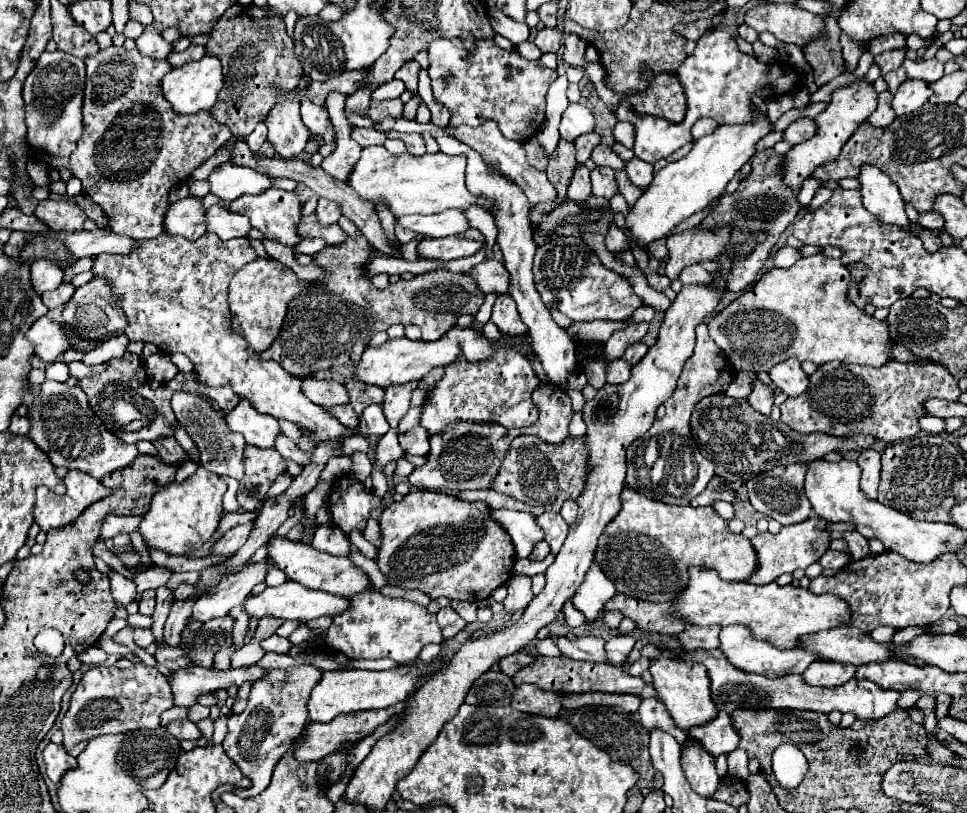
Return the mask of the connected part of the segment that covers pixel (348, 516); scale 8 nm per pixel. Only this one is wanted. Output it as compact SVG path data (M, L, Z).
M348 476L340 478L330 494L330 514L332 522L344 532L350 534L352 530L362 532L366 522L370 520L370 510L382 506L382 500L366 490L358 480Z

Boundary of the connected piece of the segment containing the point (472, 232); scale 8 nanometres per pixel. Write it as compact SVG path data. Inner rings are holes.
M470 228L468 232L460 236L448 236L448 238L426 238L418 246L418 254L422 258L438 258L438 260L456 260L476 254L484 246L484 234L476 228Z

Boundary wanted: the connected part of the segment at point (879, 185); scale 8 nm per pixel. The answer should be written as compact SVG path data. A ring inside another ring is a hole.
M862 166L858 180L862 184L860 192L864 208L878 216L884 224L896 224L910 232L904 200L900 196L900 190L892 184L892 180L888 180L888 176L880 172L876 166Z

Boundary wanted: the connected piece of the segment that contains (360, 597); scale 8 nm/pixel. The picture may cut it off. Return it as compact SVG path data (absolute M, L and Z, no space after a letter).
M362 592L352 598L352 608L334 618L326 634L326 646L338 650L350 658L384 658L390 656L396 662L412 662L420 650L430 644L442 644L442 632L436 624L436 614L430 614L426 606L382 596L380 592Z

